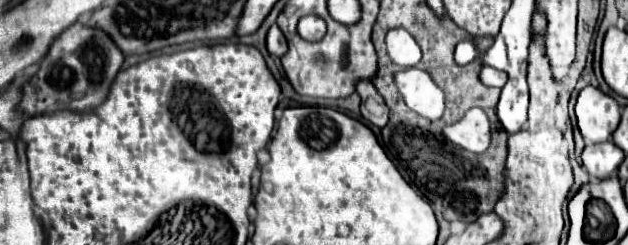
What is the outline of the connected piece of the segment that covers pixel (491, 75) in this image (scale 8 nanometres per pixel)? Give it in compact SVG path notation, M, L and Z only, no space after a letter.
M482 70L480 72L480 80L486 82L486 86L498 86L502 88L506 84L506 74L500 72L500 70Z

